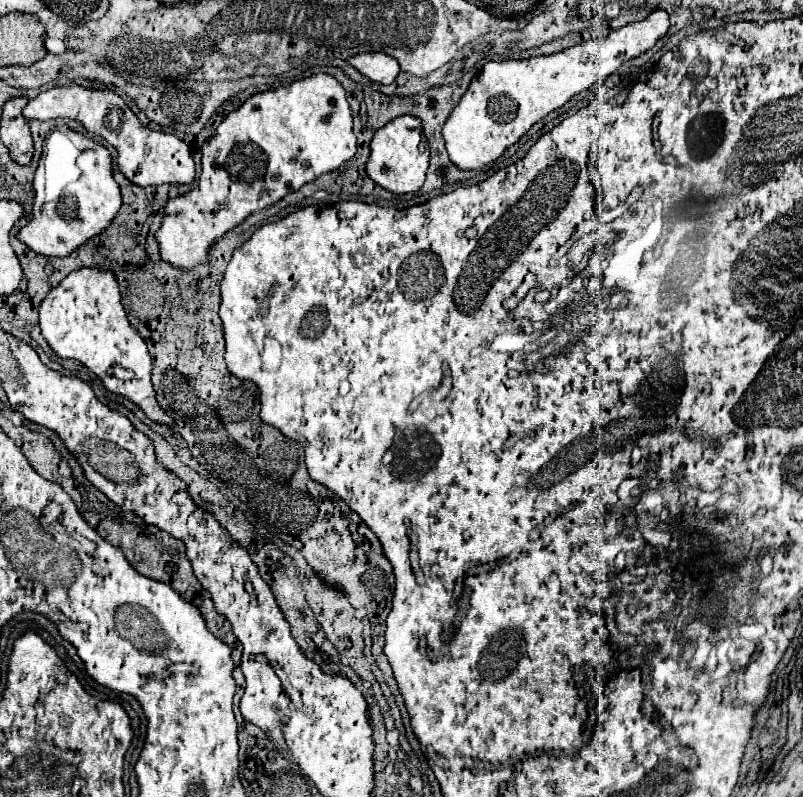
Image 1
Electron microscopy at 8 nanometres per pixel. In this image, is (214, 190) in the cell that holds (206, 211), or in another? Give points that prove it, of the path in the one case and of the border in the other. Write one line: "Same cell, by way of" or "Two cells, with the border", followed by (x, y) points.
Same cell, by way of (209, 201)

